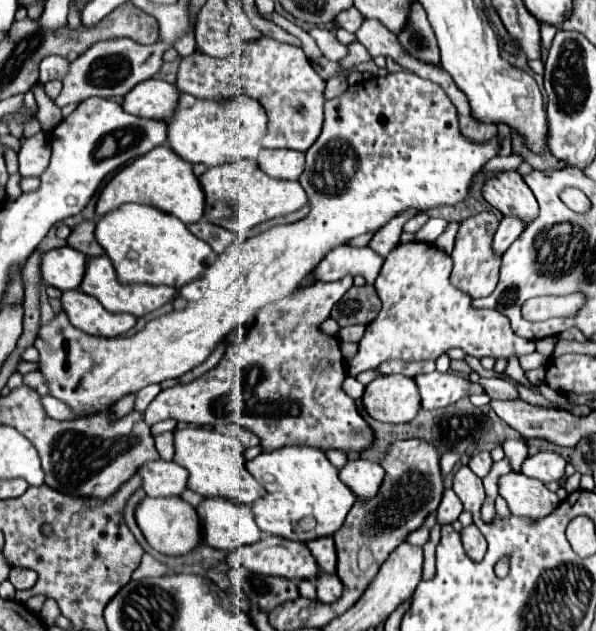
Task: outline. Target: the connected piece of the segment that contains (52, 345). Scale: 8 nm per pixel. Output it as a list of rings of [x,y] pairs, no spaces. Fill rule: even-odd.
[[[411,71],[389,73],[385,77],[363,79],[349,85],[343,95],[325,103],[321,135],[305,153],[305,169],[299,175],[299,181],[309,197],[309,215],[303,221],[277,225],[247,239],[241,247],[241,265],[233,267],[231,281],[221,281],[221,289],[207,291],[203,299],[189,303],[183,311],[171,311],[149,321],[131,337],[93,337],[75,329],[67,319],[67,313],[57,313],[47,325],[41,325],[33,343],[39,351],[37,363],[47,381],[49,395],[67,403],[75,417],[91,417],[107,411],[121,397],[137,393],[151,383],[181,377],[201,365],[219,341],[223,341],[233,329],[245,325],[245,321],[263,305],[291,295],[331,249],[347,245],[357,235],[379,231],[393,217],[409,209],[429,211],[433,207],[461,203],[469,193],[473,175],[477,175],[479,169],[497,155],[497,141],[499,139],[495,137],[479,145],[469,143],[459,133],[459,117],[445,91],[439,89],[437,83],[421,79]]]

